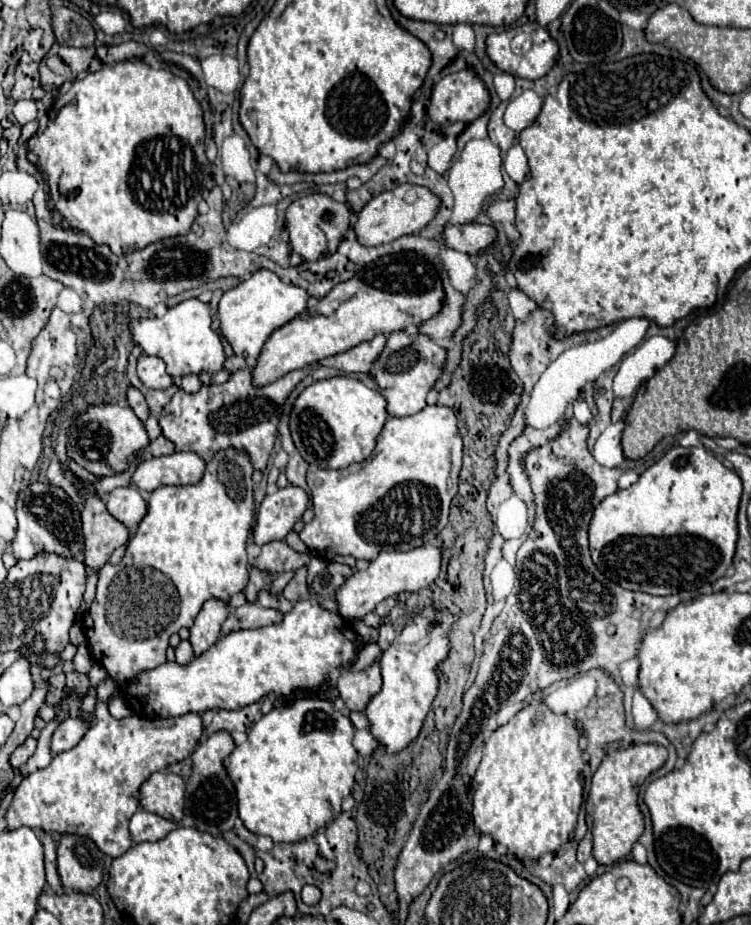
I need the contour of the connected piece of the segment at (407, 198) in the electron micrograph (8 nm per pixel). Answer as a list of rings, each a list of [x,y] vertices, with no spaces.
[[[400,184],[394,190],[374,196],[362,208],[362,212],[358,214],[358,222],[354,224],[358,242],[364,246],[380,246],[406,234],[420,232],[432,220],[432,216],[436,216],[436,208],[440,208],[440,198],[434,192],[428,192],[428,188],[424,186]]]

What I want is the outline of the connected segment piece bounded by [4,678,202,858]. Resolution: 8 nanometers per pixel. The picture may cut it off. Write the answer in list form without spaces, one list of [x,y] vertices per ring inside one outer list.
[[[108,678],[96,688],[96,698],[102,698],[96,704],[98,722],[90,726],[78,746],[56,754],[50,766],[22,780],[6,810],[6,828],[28,826],[48,834],[88,836],[110,858],[118,858],[134,846],[128,824],[140,810],[140,784],[152,772],[162,772],[168,764],[182,762],[194,752],[202,734],[202,718],[200,714],[186,714],[172,718],[172,726],[139,714],[116,720],[106,706],[114,686],[116,682]]]

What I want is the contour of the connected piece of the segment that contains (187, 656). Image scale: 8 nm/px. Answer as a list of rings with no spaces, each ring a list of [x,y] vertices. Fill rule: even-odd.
[[[182,640],[180,642],[180,646],[176,648],[176,662],[178,664],[188,664],[188,660],[192,660],[192,646],[190,646],[190,642],[186,642],[186,640]]]

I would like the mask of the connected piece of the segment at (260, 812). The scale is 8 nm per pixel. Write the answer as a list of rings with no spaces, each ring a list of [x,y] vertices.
[[[300,698],[300,700],[294,700],[290,706],[282,706],[282,708],[274,708],[270,714],[262,716],[256,724],[252,724],[252,728],[248,730],[248,740],[240,746],[236,746],[236,750],[226,758],[226,768],[228,768],[228,774],[230,778],[234,780],[234,786],[236,786],[236,798],[238,798],[238,812],[240,812],[240,818],[244,822],[244,826],[254,832],[254,834],[260,834],[260,836],[270,836],[276,844],[280,842],[300,842],[304,840],[306,836],[312,836],[316,834],[316,830],[320,826],[326,826],[328,822],[332,822],[340,812],[342,812],[342,800],[350,796],[352,792],[352,786],[354,786],[354,776],[356,772],[360,770],[360,764],[358,764],[358,752],[354,750],[352,746],[352,738],[354,738],[354,726],[350,722],[350,718],[346,714],[342,714],[340,710],[334,708],[332,702],[328,700],[320,700],[320,698]]]

